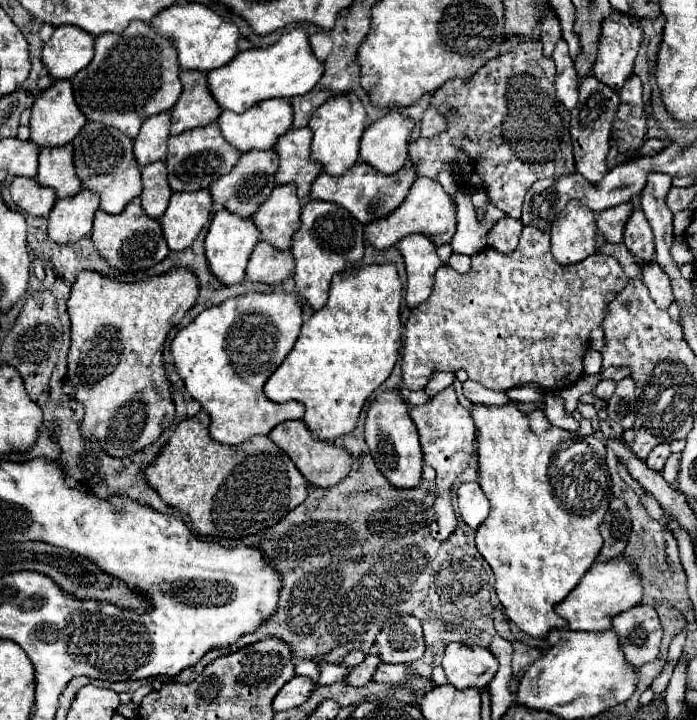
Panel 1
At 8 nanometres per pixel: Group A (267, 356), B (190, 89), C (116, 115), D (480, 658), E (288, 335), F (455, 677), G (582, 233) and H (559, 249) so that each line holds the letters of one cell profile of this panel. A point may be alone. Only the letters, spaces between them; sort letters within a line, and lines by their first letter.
A E
B
C
D F
G H

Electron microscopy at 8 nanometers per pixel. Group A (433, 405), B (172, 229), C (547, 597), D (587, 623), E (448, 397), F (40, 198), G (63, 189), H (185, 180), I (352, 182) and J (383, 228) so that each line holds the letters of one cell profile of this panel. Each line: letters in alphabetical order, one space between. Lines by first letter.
A E
B
C
D
F
G
H
I
J

